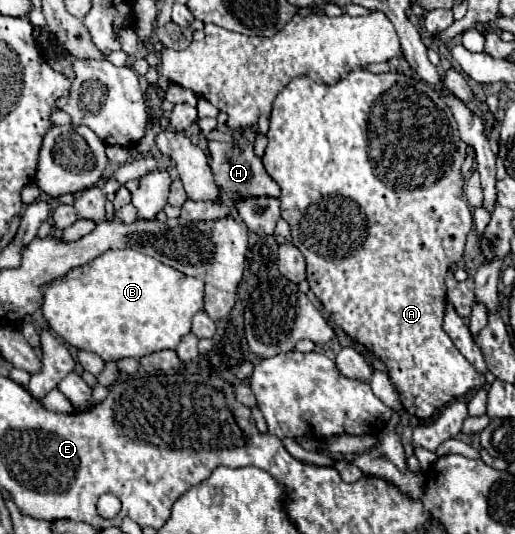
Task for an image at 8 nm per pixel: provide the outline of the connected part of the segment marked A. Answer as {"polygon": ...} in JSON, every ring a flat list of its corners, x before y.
{"polygon":[[352,70,346,78,338,80,332,86,316,84,306,76,294,78,274,100,272,114,270,114,270,130,268,130,268,146,262,156,264,168,270,178,280,186,280,202,282,202,282,218,292,228,292,244,304,254,306,258,306,280,310,290,322,302,326,312,332,316,336,326,340,326,350,338,366,346,374,352,386,366,388,376,400,394,400,402,406,412,414,414,420,420,428,420,436,410,444,404,452,402,454,398,464,396,472,388,484,388,484,376,474,370,474,366,458,352,454,342,442,330,444,306,446,306,446,286,444,276,446,270,462,260,464,240,472,228,472,214,466,202,462,202,462,180,460,180,460,166,466,158,466,144,458,134,458,126,454,122,454,114,440,98,440,94,426,82,416,80,412,76,404,76,402,72,386,72,386,74,372,74,368,70]]}

